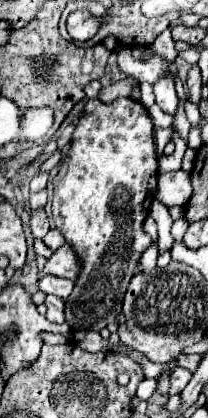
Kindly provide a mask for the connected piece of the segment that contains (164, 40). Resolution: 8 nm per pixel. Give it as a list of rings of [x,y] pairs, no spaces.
[[[170,27],[166,28],[166,30],[158,36],[158,40],[152,44],[152,48],[148,48],[148,50],[144,52],[144,60],[148,60],[152,52],[160,54],[160,56],[166,58],[166,60],[174,60],[174,58],[176,58],[178,50],[174,48],[174,40],[172,40],[172,36],[170,36]]]

